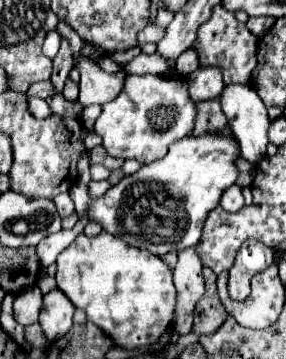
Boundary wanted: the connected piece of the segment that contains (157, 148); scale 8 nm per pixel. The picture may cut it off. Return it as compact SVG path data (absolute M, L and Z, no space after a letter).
M127 75L117 99L101 107L93 131L101 135L111 157L153 163L161 159L171 143L193 131L195 101L189 99L187 79L163 75Z

